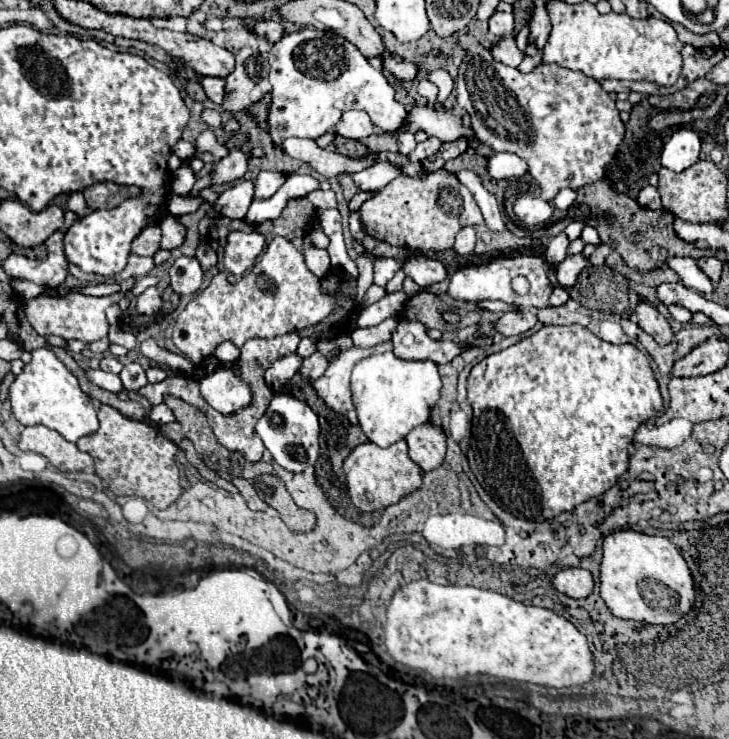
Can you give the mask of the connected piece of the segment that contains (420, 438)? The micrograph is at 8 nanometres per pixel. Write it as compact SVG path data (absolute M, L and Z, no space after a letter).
M421 424L409 432L405 438L409 444L409 456L411 460L423 470L431 472L439 468L445 460L445 432L437 424Z

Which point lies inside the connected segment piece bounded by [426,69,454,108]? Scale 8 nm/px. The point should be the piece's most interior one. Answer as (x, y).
(441, 78)

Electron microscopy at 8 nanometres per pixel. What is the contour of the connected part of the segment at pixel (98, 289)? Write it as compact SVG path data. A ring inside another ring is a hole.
M97 284L97 286L81 288L81 292L91 294L91 296L107 296L107 294L115 294L115 292L119 292L119 290L121 290L119 284Z

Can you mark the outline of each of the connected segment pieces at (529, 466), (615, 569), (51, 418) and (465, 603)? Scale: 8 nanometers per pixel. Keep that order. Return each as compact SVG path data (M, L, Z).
M579 324L571 326L543 326L539 332L535 332L529 338L523 338L521 342L491 354L483 358L479 364L473 366L469 378L467 378L467 398L469 404L473 406L473 442L471 442L471 452L473 452L473 474L479 480L479 484L485 488L485 492L509 514L533 522L545 522L551 520L563 512L571 512L577 504L597 498L605 494L617 480L627 472L629 466L629 454L627 448L633 442L635 430L649 418L657 416L659 410L663 410L663 398L659 394L659 386L655 380L655 374L649 366L649 360L645 358L643 352L639 352L633 344L609 344L599 340L595 334L591 334L587 328Z
M617 530L605 538L601 598L617 618L645 624L675 624L683 610L693 608L695 596L693 574L681 552L667 538L635 530Z
M39 348L33 354L33 360L23 368L23 372L15 378L9 388L9 402L13 416L23 426L47 426L57 430L65 440L77 442L83 436L91 436L99 430L97 412L93 400L81 392L77 378L57 360L57 356L47 350Z
M415 580L393 594L387 608L385 646L397 662L435 678L489 674L549 688L567 688L589 682L595 670L585 634L561 614L515 602L493 590L441 586L429 580Z

